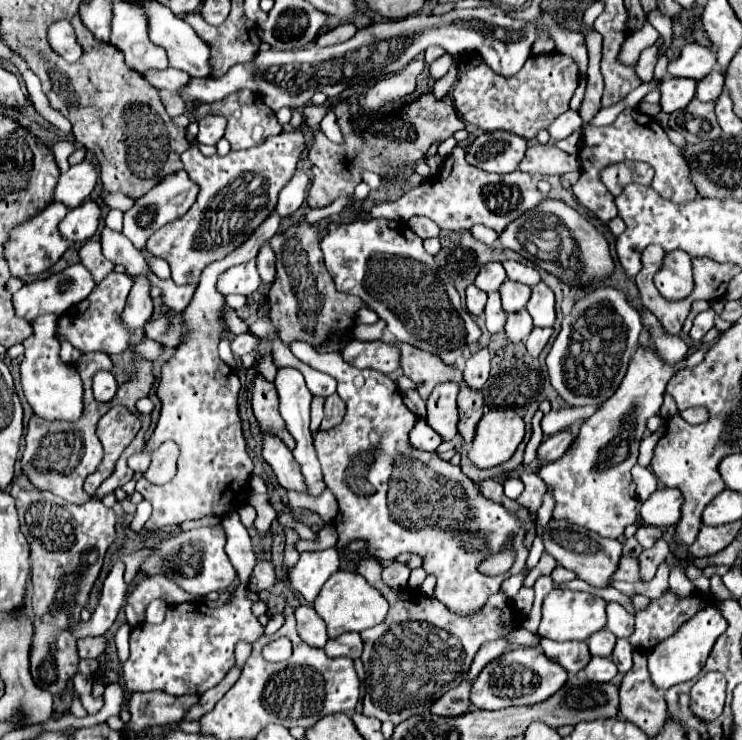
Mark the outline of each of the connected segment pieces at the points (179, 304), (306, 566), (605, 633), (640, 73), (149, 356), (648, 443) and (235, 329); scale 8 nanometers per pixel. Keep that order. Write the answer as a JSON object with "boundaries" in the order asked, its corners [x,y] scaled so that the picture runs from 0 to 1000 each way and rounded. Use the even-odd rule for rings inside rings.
{"boundaries":[[[[208,370],[199,373],[199,378],[205,381],[205,386],[216,386],[218,389],[218,405],[221,411],[235,419],[237,424],[245,424],[251,419],[251,414],[256,411],[264,386],[237,386],[232,378],[213,378]]],[[[442,741],[431,746],[407,746],[402,766],[407,770],[407,780],[389,780],[392,793],[410,805],[415,816],[423,816],[437,786],[458,770],[456,743]]],[[[817,849],[792,862],[792,876],[798,886],[822,886],[827,878],[827,870],[830,870],[830,859]]],[[[871,65],[865,73],[863,73],[863,81],[860,86],[854,89],[857,95],[857,103],[863,111],[876,111],[879,108],[879,97],[881,97],[881,89],[887,84],[887,65]]],[[[191,459],[191,462],[181,470],[181,476],[183,476],[186,481],[197,484],[197,486],[216,486],[216,481],[218,481],[218,476],[221,476],[221,468],[218,468],[216,462],[210,462],[210,459]]],[[[887,584],[884,586],[873,586],[865,597],[863,597],[863,616],[860,616],[860,627],[863,630],[873,630],[876,622],[879,622],[879,614],[881,614],[881,603],[884,597],[889,595]]],[[[305,419],[305,424],[299,427],[299,432],[305,435],[305,449],[313,451],[313,454],[334,449],[334,441],[321,430],[321,424],[315,419]]]]}

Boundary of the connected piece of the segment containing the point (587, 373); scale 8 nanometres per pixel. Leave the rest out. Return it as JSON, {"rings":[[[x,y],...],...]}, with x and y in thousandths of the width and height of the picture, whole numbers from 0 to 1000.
{"rings":[[[798,386],[795,397],[776,408],[771,424],[760,430],[757,446],[736,481],[741,516],[760,543],[768,549],[814,546],[833,527],[846,500],[863,446],[863,427],[838,395],[819,386]]]}

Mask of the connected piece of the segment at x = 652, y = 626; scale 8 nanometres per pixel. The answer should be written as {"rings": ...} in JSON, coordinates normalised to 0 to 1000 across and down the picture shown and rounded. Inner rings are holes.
{"rings":[[[898,800],[892,808],[879,811],[876,819],[857,830],[857,851],[849,859],[854,876],[868,881],[879,878],[889,865],[900,862],[906,854],[919,846],[938,824],[951,814],[941,803],[930,808],[911,808],[906,800]]]}

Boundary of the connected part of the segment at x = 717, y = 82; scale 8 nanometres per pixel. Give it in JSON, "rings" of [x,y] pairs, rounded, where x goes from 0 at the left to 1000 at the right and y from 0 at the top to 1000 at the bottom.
{"rings":[[[962,92],[951,105],[941,108],[938,114],[938,132],[946,138],[962,138],[976,119],[976,100]]]}

